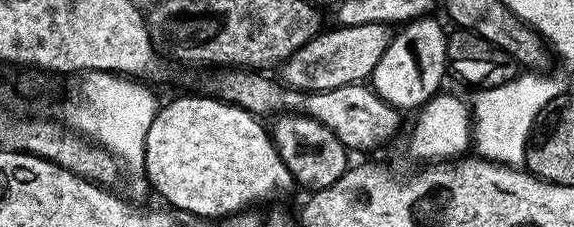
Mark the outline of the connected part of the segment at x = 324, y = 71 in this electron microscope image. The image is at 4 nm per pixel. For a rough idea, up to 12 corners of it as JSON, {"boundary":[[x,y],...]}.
{"boundary":[[383,24],[324,29],[288,56],[294,90],[370,79],[391,43]]}

